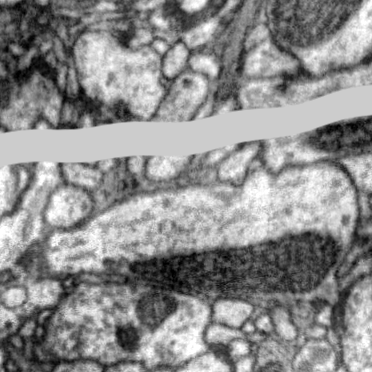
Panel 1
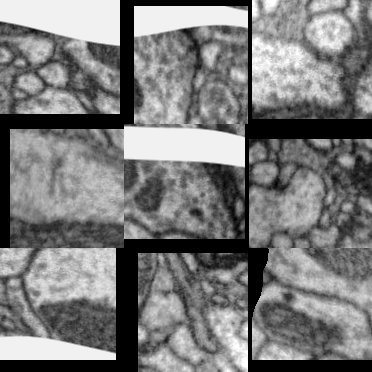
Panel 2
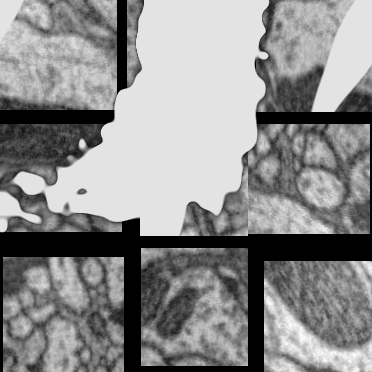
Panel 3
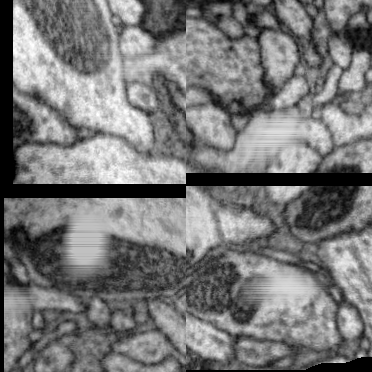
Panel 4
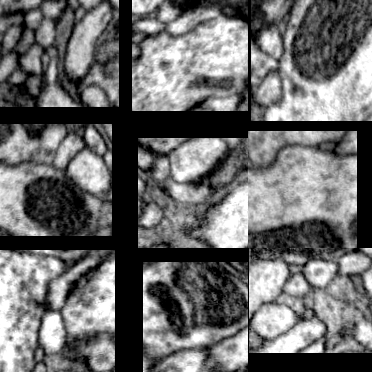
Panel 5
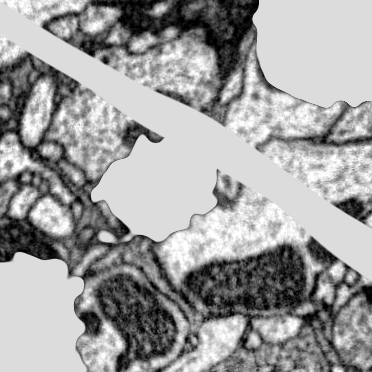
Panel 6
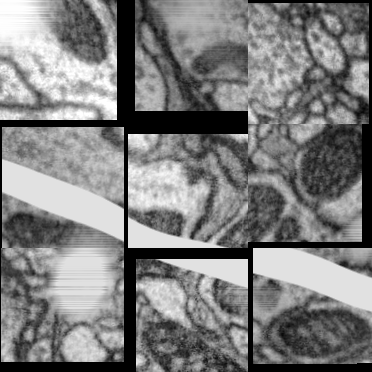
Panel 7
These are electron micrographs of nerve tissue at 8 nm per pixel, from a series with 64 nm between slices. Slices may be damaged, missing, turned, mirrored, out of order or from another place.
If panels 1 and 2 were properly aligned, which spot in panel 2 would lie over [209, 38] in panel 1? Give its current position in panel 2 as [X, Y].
[208, 284]

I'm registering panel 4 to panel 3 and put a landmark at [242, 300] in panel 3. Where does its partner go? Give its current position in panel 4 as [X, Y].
[318, 285]

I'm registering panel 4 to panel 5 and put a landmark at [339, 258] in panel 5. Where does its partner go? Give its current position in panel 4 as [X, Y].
[62, 292]

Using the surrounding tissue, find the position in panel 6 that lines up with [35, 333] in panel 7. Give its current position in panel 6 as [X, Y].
[350, 360]

